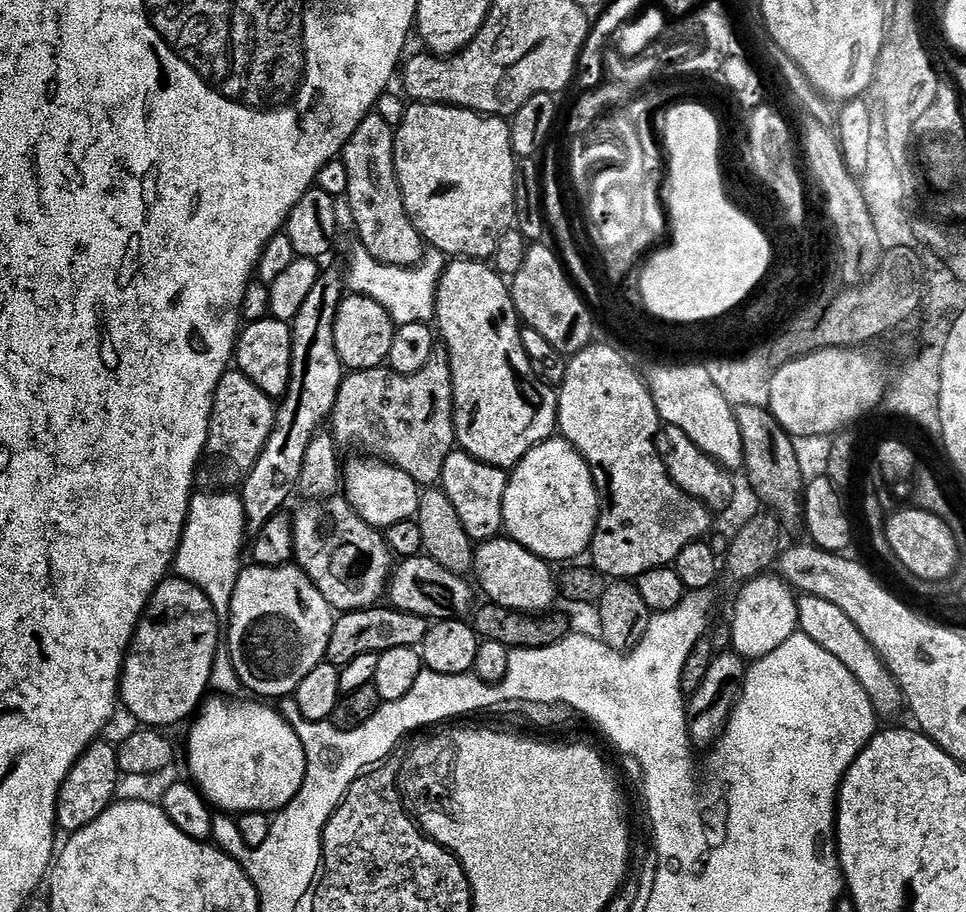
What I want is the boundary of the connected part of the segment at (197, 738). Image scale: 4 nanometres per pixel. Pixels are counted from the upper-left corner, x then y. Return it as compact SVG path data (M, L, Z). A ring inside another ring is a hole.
M212 704L206 708L195 717L196 725L188 736L188 772L192 775L191 783L204 800L213 809L237 814L276 814L287 808L302 786L308 765L292 724L272 708L231 708L228 704Z

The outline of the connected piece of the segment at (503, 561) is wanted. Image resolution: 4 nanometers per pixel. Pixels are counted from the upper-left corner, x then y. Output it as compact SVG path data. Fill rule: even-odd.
M511 538L485 540L474 552L474 577L476 576L477 582L480 583L481 590L489 596L487 599L493 605L512 614L544 614L552 608L551 604L558 600L558 580L555 575L552 577L552 572L548 568L551 567L539 556L527 552Z

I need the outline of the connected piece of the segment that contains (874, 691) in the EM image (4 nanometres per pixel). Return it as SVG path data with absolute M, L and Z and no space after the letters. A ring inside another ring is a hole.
M804 596L797 603L796 618L799 631L803 636L813 640L822 650L826 650L826 654L836 658L860 683L865 695L872 698L883 694L883 680L886 680L884 664L881 663L876 651L868 645L863 634L855 628L848 618L845 616L837 618L833 609L817 596Z

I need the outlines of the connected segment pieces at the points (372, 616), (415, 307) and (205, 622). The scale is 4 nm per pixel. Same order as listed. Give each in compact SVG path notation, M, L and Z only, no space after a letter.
M388 606L367 608L363 612L345 613L333 623L328 643L327 663L344 670L347 669L347 664L352 664L363 656L379 658L381 654L390 650L419 649L428 636L429 627L429 621L412 616L409 612L397 612Z
M430 248L424 253L424 258L415 268L386 267L378 263L364 249L355 249L350 262L350 272L346 274L346 284L355 296L368 297L378 303L392 319L393 325L431 323L436 308L436 290L438 281L448 265L444 253Z
M165 579L148 603L146 619L137 628L134 637L134 652L137 652L142 659L149 660L152 669L149 672L144 668L137 670L136 692L123 693L123 707L125 704L136 716L148 712L148 720L152 723L149 725L156 730L164 730L167 724L176 724L179 720L186 719L188 715L191 717L201 707L200 699L203 698L204 691L209 691L212 683L212 667L216 661L216 653L221 651L221 648L222 622L210 606L206 594L182 579Z

